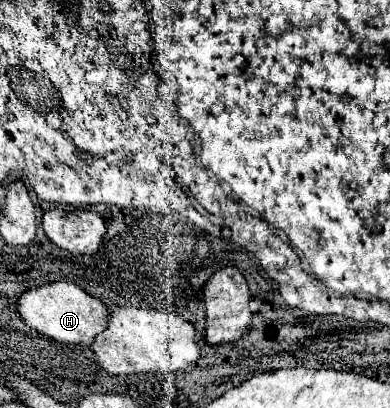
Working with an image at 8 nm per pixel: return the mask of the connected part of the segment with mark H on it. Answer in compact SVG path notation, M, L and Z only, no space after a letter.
M58 281L26 291L18 301L18 311L22 319L38 333L58 343L74 343L74 345L92 345L94 337L106 328L109 314L106 305L100 299L90 297L76 283L70 281Z

